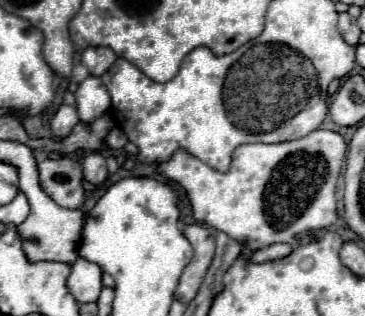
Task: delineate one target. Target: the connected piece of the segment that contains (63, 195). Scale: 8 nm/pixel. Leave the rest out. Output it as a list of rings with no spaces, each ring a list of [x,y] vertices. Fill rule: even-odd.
[[[70,158],[44,160],[38,164],[42,190],[62,208],[78,210],[84,204],[82,164]]]

